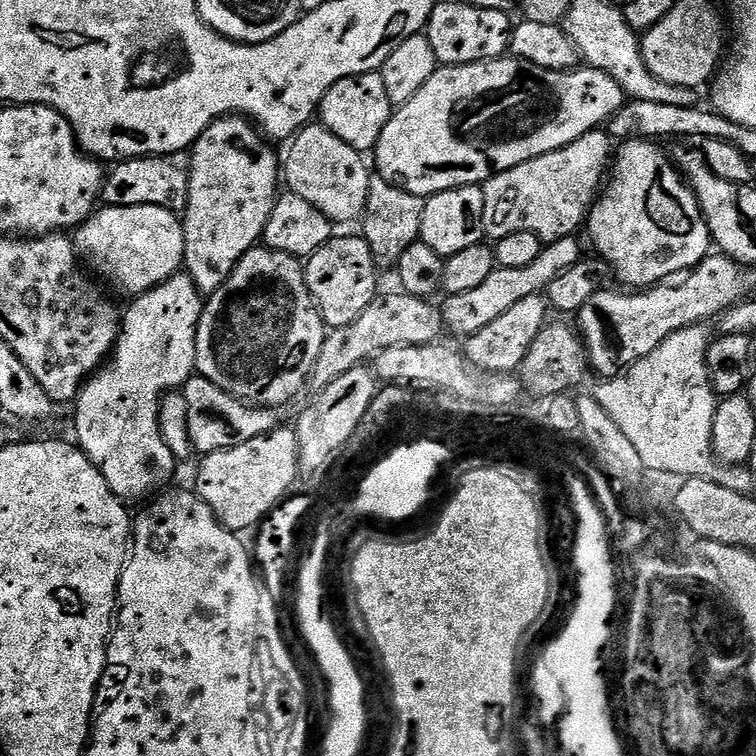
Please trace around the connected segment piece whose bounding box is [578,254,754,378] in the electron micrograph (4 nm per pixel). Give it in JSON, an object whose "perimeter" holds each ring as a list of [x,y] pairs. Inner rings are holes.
{"perimeter":[[[710,254],[698,266],[694,266],[688,272],[672,274],[662,282],[643,290],[620,290],[624,292],[607,292],[601,290],[590,298],[586,306],[582,306],[578,313],[578,331],[581,340],[584,341],[584,351],[588,353],[588,362],[593,373],[597,372],[600,378],[617,376],[619,372],[625,372],[634,362],[646,358],[646,354],[654,354],[670,334],[674,334],[683,328],[694,328],[703,325],[704,320],[711,321],[727,308],[734,307],[749,295],[752,288],[753,269],[731,260],[723,254]]]}

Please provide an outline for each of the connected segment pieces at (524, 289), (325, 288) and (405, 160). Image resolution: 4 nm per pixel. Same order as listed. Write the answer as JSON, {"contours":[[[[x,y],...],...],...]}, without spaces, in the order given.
{"contours":[[[[571,235],[566,238],[549,240],[546,246],[541,247],[538,258],[530,262],[530,266],[525,268],[497,266],[490,274],[490,278],[482,282],[482,286],[477,286],[474,290],[466,290],[462,294],[448,296],[445,304],[442,304],[447,331],[461,338],[478,334],[478,330],[483,330],[484,327],[490,326],[490,322],[502,318],[506,310],[514,310],[514,305],[522,302],[522,298],[530,298],[547,289],[548,284],[554,278],[558,278],[558,274],[570,270],[570,266],[574,266],[581,260],[582,252],[580,252],[580,244],[576,239],[575,235]]],[[[363,235],[339,236],[327,240],[315,254],[307,257],[304,270],[312,301],[320,309],[320,317],[329,329],[354,322],[354,318],[358,318],[358,314],[362,314],[362,310],[366,310],[366,306],[370,306],[372,299],[378,295],[378,265]]],[[[505,54],[498,60],[483,60],[473,64],[449,64],[437,67],[436,72],[410,98],[393,111],[386,130],[378,138],[374,149],[375,171],[386,182],[415,196],[425,198],[455,188],[483,185],[499,172],[522,166],[530,158],[562,150],[582,134],[597,131],[607,125],[626,103],[622,86],[602,70],[591,66],[577,66],[571,72],[546,70],[534,62],[518,60]]]]}

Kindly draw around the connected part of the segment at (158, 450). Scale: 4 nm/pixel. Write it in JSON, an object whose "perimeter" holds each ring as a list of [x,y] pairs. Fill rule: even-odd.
{"perimeter":[[[187,274],[174,275],[157,288],[139,293],[133,300],[136,301],[129,306],[128,312],[126,308],[123,313],[120,336],[110,362],[84,381],[84,387],[74,401],[74,440],[100,471],[102,478],[106,478],[110,490],[119,500],[144,502],[173,483],[172,475],[178,467],[176,455],[162,438],[160,402],[165,392],[183,389],[185,382],[196,372],[196,327],[204,313],[205,301]]]}

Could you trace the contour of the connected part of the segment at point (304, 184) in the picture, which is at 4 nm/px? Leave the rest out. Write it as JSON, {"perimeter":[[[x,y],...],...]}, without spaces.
{"perimeter":[[[319,122],[301,128],[287,148],[288,157],[285,155],[282,160],[282,180],[285,185],[288,183],[287,191],[298,194],[298,198],[306,198],[306,202],[310,202],[310,206],[318,209],[333,225],[348,224],[363,217],[372,176],[361,153]]]}

